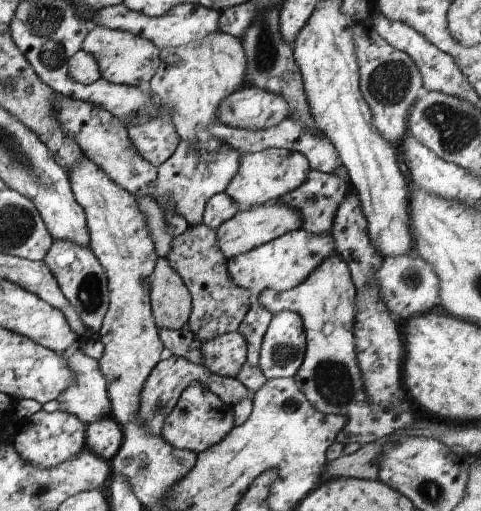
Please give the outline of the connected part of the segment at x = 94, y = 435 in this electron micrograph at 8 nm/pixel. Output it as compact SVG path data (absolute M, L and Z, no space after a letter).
M111 416L97 419L86 425L86 446L104 461L111 461L121 448L124 432Z

